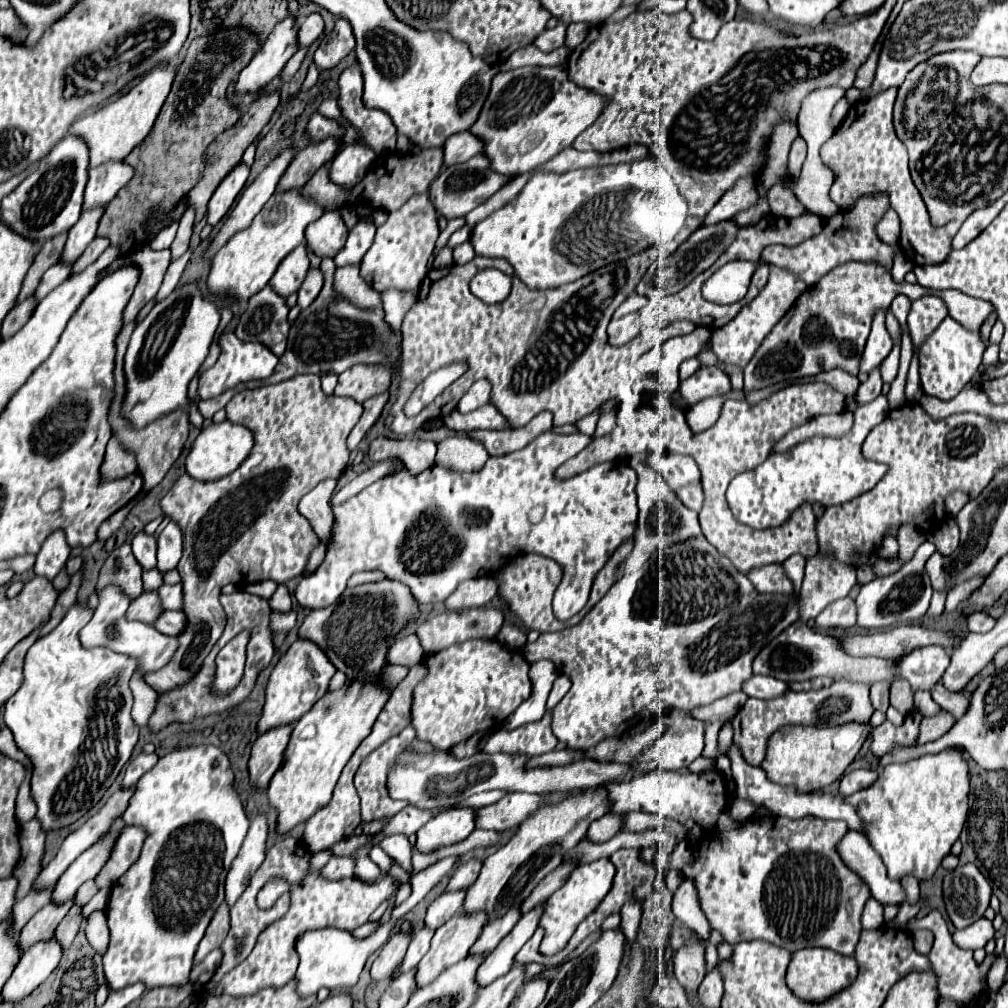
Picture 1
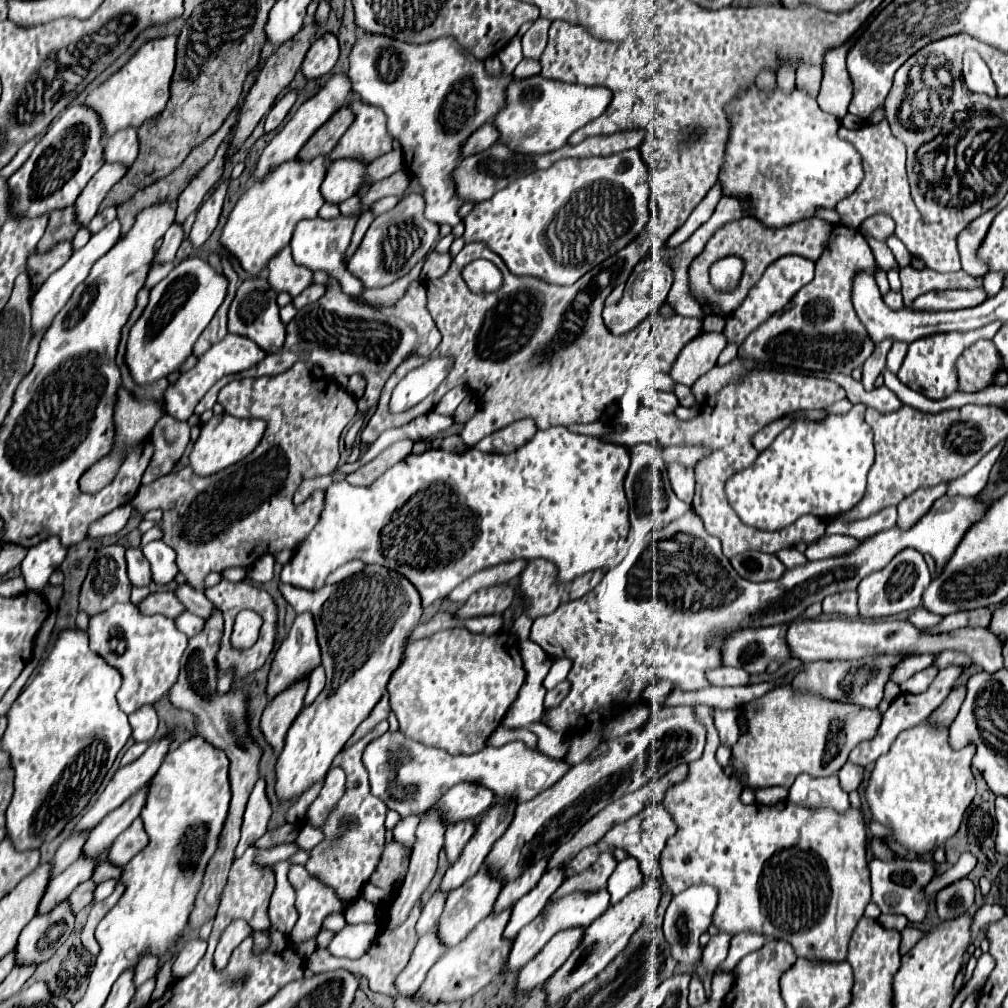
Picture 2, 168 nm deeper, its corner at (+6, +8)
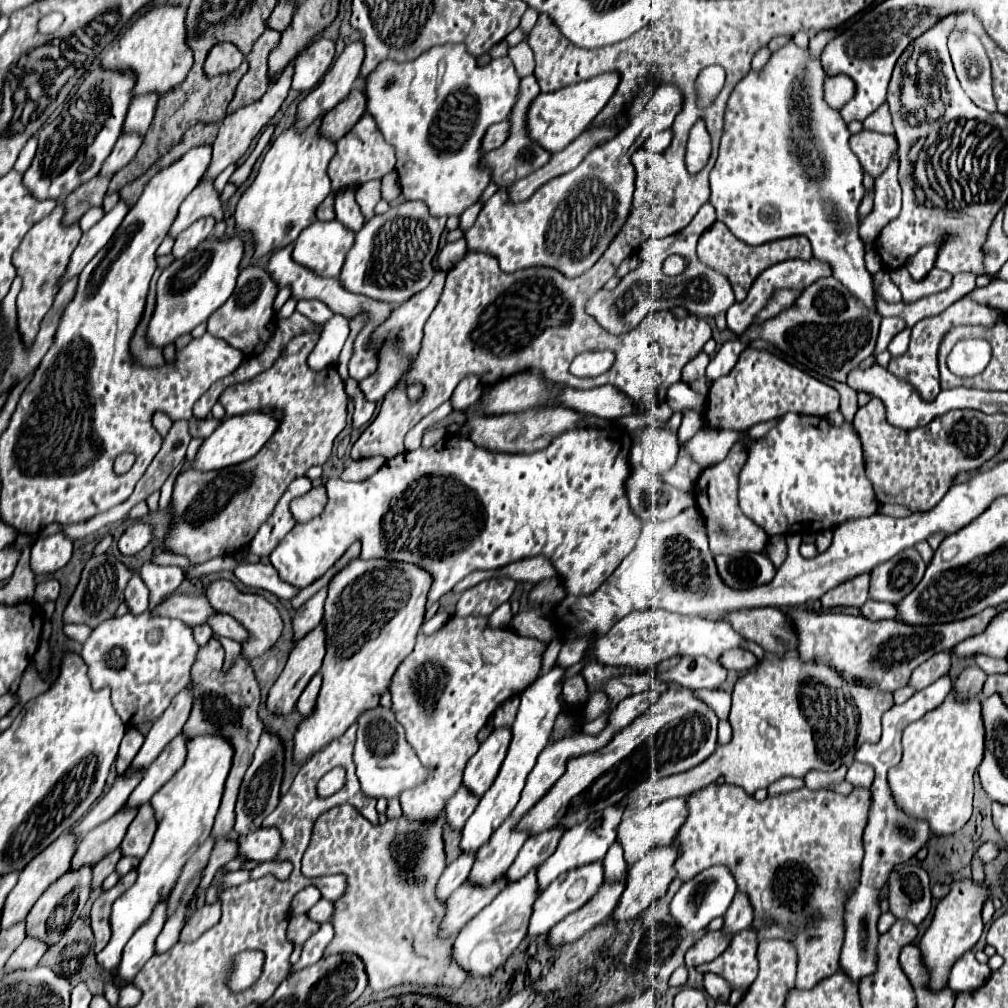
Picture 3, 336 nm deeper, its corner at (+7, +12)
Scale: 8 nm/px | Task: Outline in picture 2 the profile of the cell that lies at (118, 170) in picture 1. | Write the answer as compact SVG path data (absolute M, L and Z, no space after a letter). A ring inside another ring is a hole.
M119 130L113 136L109 136L105 150L103 150L103 160L107 164L119 162L129 168L135 162L137 152L139 152L137 130Z

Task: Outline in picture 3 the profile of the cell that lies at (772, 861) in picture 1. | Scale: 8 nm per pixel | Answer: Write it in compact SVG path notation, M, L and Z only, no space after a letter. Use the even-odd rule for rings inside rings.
M710 784L698 792L694 792L688 800L688 808L690 808L690 818L684 822L684 826L680 828L680 832L676 834L676 840L680 844L680 858L676 860L674 868L678 870L678 878L682 882L686 880L692 880L698 872L714 866L714 864L724 864L732 870L734 878L736 878L736 884L738 884L738 890L740 892L746 892L750 896L750 902L752 902L752 908L754 908L754 914L760 916L760 918L768 918L768 914L772 916L772 920L778 920L780 926L808 926L808 930L800 932L792 942L794 946L798 948L798 974L796 974L796 988L798 990L810 990L814 988L822 978L828 978L832 974L838 972L838 958L840 958L840 948L842 948L842 932L844 932L844 926L842 926L842 910L844 910L844 902L848 900L848 892L850 888L858 882L858 870L860 870L860 862L862 862L862 856L864 856L864 848L862 848L862 832L866 828L866 820L868 820L868 808L870 808L870 790L866 788L854 788L848 796L842 796L842 794L836 794L836 792L830 792L830 790L808 790L808 788L802 788L802 790L794 790L794 792L786 792L786 794L778 794L778 796L768 796L766 800L758 802L754 800L754 796L746 794L742 788L738 786L730 786L730 784ZM808 904L812 904L810 912L808 912ZM816 914L822 914L820 920L814 920Z

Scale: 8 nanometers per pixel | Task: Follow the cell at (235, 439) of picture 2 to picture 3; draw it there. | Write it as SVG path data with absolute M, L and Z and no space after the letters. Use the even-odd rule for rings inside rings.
M248 412L242 416L224 418L222 424L208 436L194 460L194 468L202 472L210 470L222 470L240 462L250 460L254 454L260 452L260 448L274 436L274 430L278 428L278 420L272 412Z

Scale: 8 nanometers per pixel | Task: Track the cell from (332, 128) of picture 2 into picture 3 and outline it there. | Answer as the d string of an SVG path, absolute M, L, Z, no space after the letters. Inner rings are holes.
M352 90L346 100L342 100L334 110L330 110L324 120L320 132L330 140L340 140L348 134L348 130L362 118L366 112L366 94L362 90Z

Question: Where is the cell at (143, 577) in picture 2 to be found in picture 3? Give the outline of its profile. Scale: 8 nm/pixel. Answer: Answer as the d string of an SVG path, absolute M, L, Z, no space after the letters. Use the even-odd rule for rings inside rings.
M134 574L132 580L128 582L126 592L124 592L124 602L126 602L130 614L142 614L142 612L146 612L146 608L148 608L148 588L140 580L138 574Z

